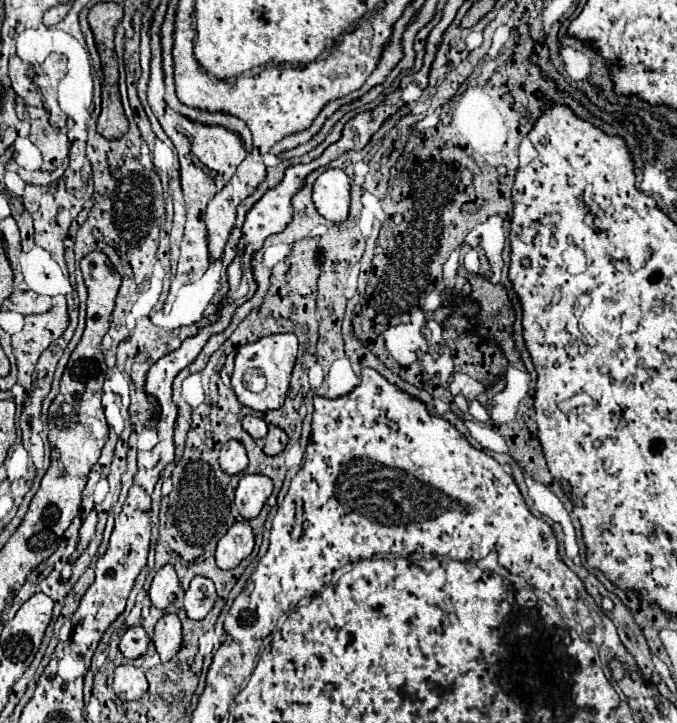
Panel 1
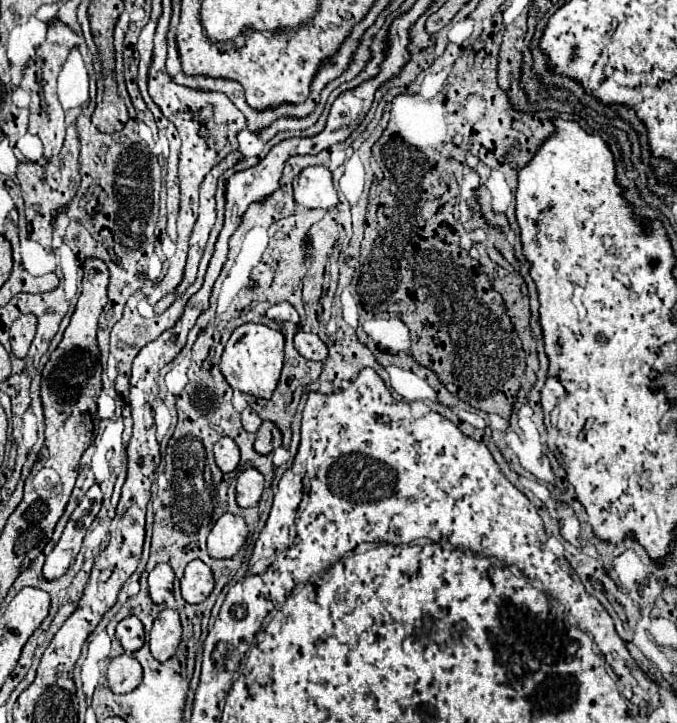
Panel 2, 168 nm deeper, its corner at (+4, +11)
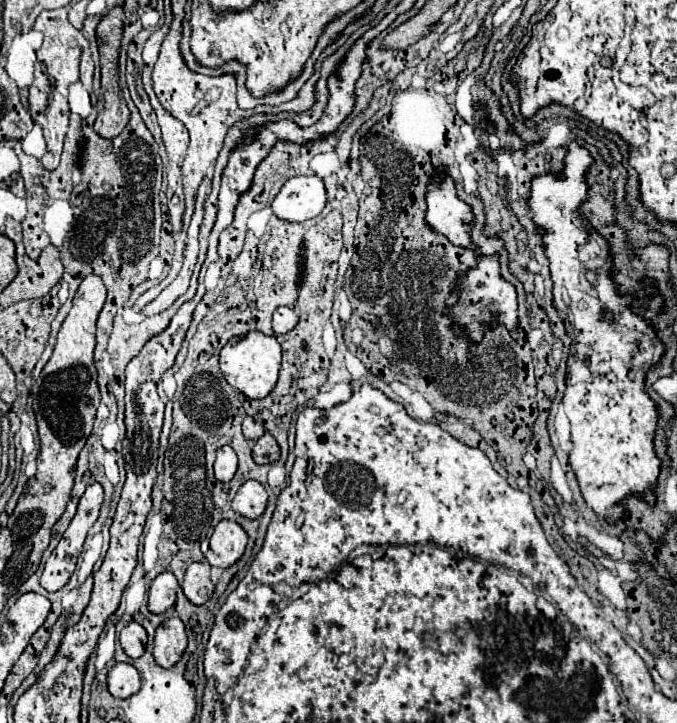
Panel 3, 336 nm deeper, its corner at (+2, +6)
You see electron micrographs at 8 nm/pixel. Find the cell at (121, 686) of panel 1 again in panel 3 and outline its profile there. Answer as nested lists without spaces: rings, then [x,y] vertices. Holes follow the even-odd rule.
[[[119,662],[119,664],[115,664],[109,670],[107,684],[109,684],[109,692],[115,698],[129,698],[135,692],[139,692],[139,688],[141,688],[141,676],[139,676],[139,672],[135,670],[133,664]]]

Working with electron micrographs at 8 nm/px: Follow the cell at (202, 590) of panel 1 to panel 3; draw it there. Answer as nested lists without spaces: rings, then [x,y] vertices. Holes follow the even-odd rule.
[[[193,562],[183,580],[183,592],[193,604],[205,604],[213,594],[213,582],[209,576],[211,566],[207,562]]]

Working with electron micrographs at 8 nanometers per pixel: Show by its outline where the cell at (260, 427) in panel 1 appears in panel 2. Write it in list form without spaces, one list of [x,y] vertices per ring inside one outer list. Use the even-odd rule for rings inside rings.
[[[249,407],[241,411],[241,421],[243,421],[243,427],[245,427],[249,433],[255,433],[255,431],[261,427],[261,423],[263,423],[261,417],[259,417],[253,409],[249,409]]]

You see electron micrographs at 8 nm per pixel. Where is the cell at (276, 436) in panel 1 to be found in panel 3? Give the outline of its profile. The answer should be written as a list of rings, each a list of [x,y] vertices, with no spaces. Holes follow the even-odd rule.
[[[263,434],[255,446],[253,446],[253,460],[257,464],[271,464],[275,460],[279,460],[279,446],[275,442],[275,438],[271,438],[271,434]]]

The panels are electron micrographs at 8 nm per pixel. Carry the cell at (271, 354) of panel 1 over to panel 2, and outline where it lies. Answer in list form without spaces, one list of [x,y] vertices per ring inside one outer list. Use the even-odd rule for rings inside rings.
[[[255,323],[241,325],[233,331],[231,339],[225,345],[225,351],[219,363],[221,373],[225,375],[227,383],[233,389],[239,389],[241,393],[249,393],[253,397],[269,399],[281,375],[283,347],[285,347],[285,335],[281,329],[271,329],[267,325],[255,325]]]

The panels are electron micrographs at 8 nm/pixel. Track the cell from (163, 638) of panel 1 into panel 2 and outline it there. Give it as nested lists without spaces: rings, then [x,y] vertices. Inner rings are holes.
[[[163,609],[151,629],[149,635],[149,645],[151,645],[151,653],[157,661],[167,661],[179,641],[181,641],[181,623],[179,623],[179,613],[175,609]]]

